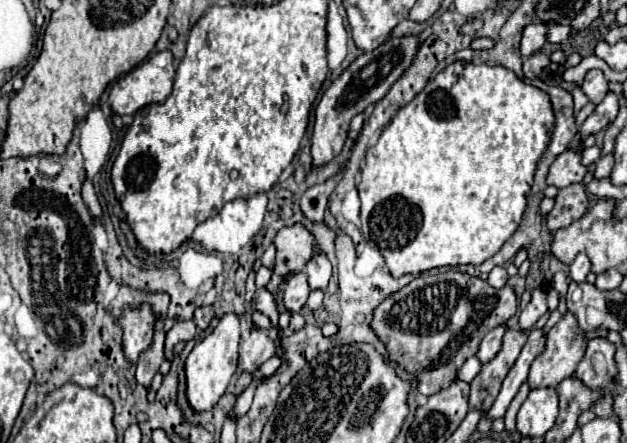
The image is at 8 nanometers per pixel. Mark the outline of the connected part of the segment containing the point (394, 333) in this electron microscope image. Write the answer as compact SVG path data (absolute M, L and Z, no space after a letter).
M442 271L432 273L426 277L412 279L400 291L388 295L372 313L370 327L374 329L376 337L386 345L388 359L394 365L400 365L408 373L412 373L418 381L418 393L432 395L440 389L446 389L458 375L462 363L468 357L474 357L482 337L498 325L504 325L518 309L518 299L512 287L494 289L488 285L486 279L470 277L468 273L460 271Z

